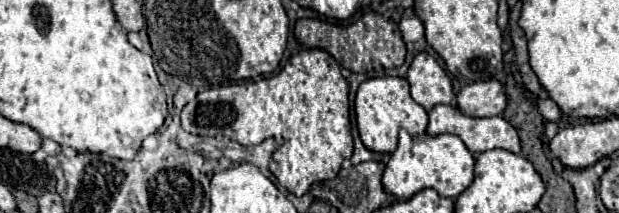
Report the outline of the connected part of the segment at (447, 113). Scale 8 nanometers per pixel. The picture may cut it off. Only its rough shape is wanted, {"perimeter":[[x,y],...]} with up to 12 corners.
{"perimeter":[[454,105],[430,111],[426,133],[454,133],[480,155],[520,153],[518,131],[502,117],[476,119]]}

